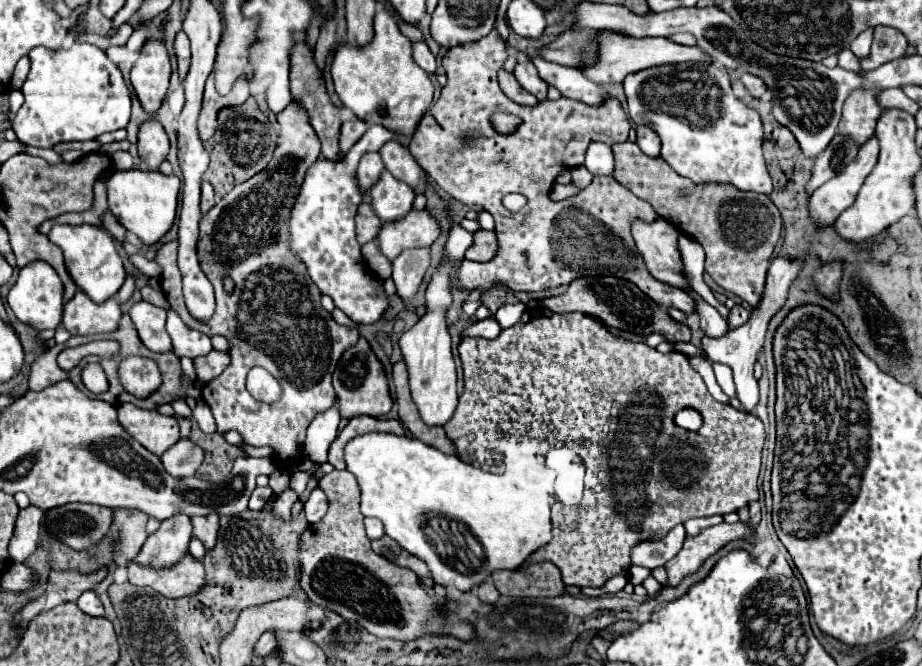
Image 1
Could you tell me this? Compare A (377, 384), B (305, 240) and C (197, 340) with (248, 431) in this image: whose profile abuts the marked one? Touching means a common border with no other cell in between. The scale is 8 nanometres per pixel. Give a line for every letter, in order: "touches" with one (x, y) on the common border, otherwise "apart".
A: touches (337, 363)
B: touches (288, 231)
C: touches (186, 324)

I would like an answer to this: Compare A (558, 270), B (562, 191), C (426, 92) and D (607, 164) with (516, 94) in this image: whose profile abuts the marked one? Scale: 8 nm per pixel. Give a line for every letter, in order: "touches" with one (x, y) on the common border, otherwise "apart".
A: touches (508, 96)
B: apart
C: apart
D: apart

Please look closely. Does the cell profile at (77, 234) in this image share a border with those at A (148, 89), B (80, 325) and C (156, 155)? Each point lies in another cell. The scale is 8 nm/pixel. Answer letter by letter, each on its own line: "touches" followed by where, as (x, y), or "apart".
A: apart
B: touches (93, 300)
C: apart

